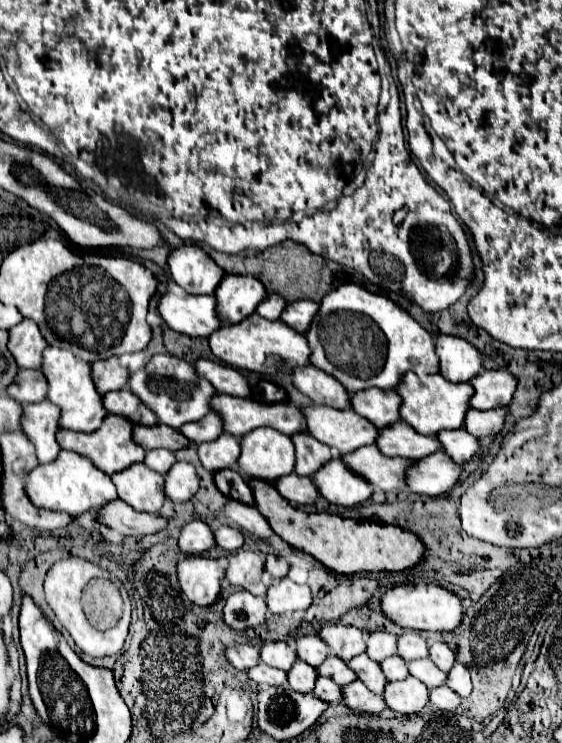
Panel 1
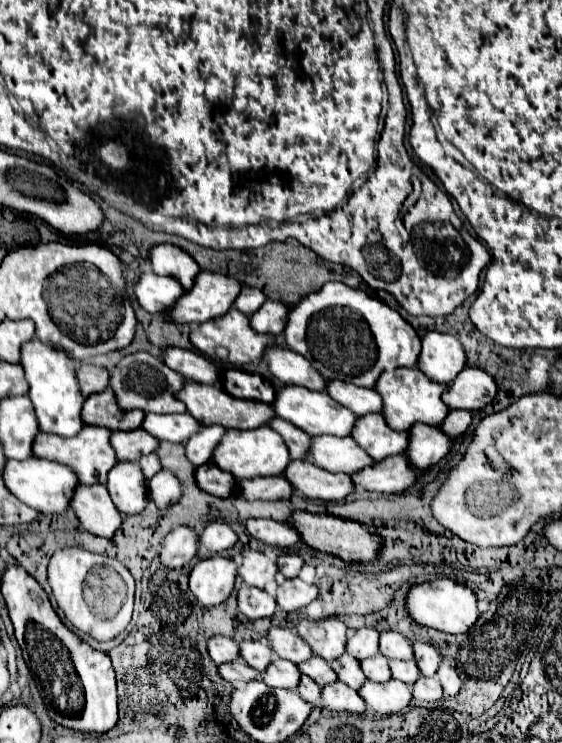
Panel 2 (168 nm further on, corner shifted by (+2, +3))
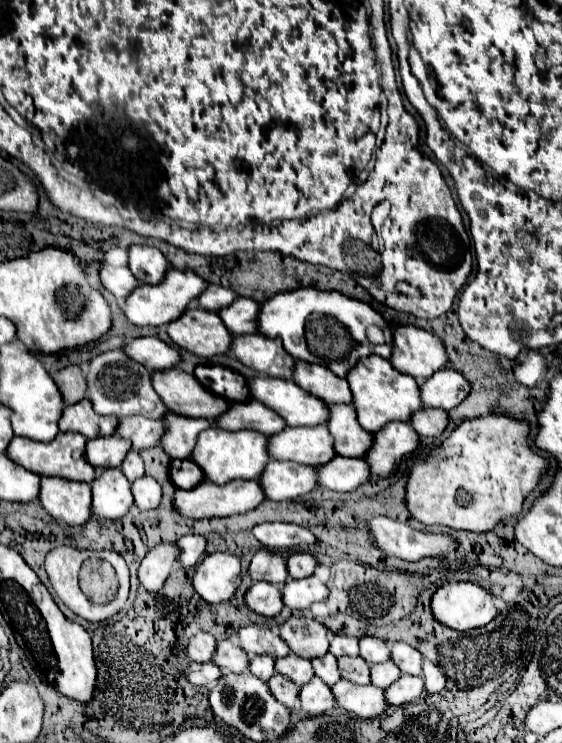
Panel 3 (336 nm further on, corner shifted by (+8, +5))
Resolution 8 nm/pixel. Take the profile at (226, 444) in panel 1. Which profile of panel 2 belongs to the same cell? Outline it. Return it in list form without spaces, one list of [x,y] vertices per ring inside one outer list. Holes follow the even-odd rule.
[[[202,426],[194,438],[186,442],[186,456],[194,466],[202,466],[212,460],[216,446],[220,444],[226,430],[222,426]]]

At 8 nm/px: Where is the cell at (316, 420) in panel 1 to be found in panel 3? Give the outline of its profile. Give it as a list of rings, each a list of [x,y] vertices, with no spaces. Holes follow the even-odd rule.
[[[248,378],[250,396],[284,418],[288,426],[316,426],[328,420],[328,406],[284,378]]]

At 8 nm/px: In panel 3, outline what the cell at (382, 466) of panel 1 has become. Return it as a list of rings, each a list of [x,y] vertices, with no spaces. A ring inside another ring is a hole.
[[[286,426],[278,434],[268,436],[268,456],[274,460],[290,460],[308,466],[320,466],[328,462],[336,452],[332,452],[332,436],[328,436],[328,428],[324,426]]]

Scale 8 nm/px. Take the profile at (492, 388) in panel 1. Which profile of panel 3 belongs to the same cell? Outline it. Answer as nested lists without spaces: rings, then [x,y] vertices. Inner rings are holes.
[[[438,370],[420,384],[420,402],[424,408],[452,410],[470,392],[468,380],[456,370]]]

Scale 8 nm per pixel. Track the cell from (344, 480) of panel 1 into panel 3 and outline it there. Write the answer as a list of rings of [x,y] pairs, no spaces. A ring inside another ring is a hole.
[[[270,460],[258,482],[268,500],[294,500],[316,488],[316,468]]]

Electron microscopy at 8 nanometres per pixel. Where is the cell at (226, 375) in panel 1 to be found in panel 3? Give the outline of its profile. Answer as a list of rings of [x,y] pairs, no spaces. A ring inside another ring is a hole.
[[[134,338],[124,344],[122,350],[136,362],[144,364],[148,370],[164,370],[178,364],[180,354],[176,348],[164,344],[158,338]]]

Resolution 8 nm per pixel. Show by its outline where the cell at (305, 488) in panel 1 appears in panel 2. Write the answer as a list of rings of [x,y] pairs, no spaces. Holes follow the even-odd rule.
[[[258,476],[250,480],[238,482],[240,486],[240,498],[252,498],[252,500],[282,500],[290,498],[294,494],[294,486],[282,476]]]

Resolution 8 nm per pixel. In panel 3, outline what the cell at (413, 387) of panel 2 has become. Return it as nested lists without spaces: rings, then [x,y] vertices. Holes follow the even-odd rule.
[[[366,356],[356,362],[354,368],[348,370],[346,376],[350,390],[352,390],[352,404],[356,408],[358,424],[366,432],[378,432],[384,424],[392,420],[408,422],[408,416],[416,410],[422,408],[420,404],[420,394],[418,394],[418,384],[414,382],[412,376],[396,372],[388,360],[380,356]]]

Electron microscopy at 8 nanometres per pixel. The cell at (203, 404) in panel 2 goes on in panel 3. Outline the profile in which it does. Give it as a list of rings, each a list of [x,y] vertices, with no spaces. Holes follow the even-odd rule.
[[[180,366],[152,372],[152,386],[156,388],[156,394],[166,404],[166,408],[176,414],[214,420],[220,416],[220,412],[228,410],[226,400],[214,392],[208,392],[192,374],[186,374]]]

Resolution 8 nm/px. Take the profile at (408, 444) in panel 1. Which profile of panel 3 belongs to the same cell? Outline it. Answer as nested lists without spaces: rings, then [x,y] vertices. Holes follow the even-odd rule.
[[[336,404],[336,406],[328,406],[328,412],[330,418],[326,426],[334,438],[336,454],[362,458],[364,452],[368,450],[368,444],[372,442],[372,434],[360,428],[354,408],[346,404]]]

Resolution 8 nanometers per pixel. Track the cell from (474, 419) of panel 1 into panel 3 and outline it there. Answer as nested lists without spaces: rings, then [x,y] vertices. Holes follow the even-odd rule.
[[[420,408],[418,412],[412,414],[410,426],[414,428],[414,432],[416,432],[418,436],[436,438],[436,436],[440,436],[440,434],[444,432],[444,428],[448,426],[448,414],[436,410],[436,408]]]

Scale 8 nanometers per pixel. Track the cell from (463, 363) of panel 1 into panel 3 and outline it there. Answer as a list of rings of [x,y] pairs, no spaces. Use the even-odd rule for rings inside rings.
[[[398,326],[394,330],[394,348],[388,358],[392,368],[412,378],[428,378],[444,368],[448,356],[442,340],[416,326]]]

